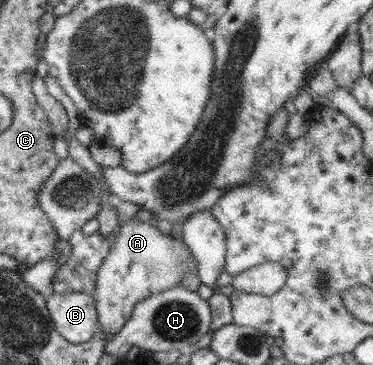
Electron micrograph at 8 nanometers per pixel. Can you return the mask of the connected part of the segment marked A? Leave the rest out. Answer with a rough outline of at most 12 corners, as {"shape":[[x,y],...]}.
{"shape":[[135,217],[118,225],[93,297],[106,343],[138,301],[181,287],[197,260]]}

